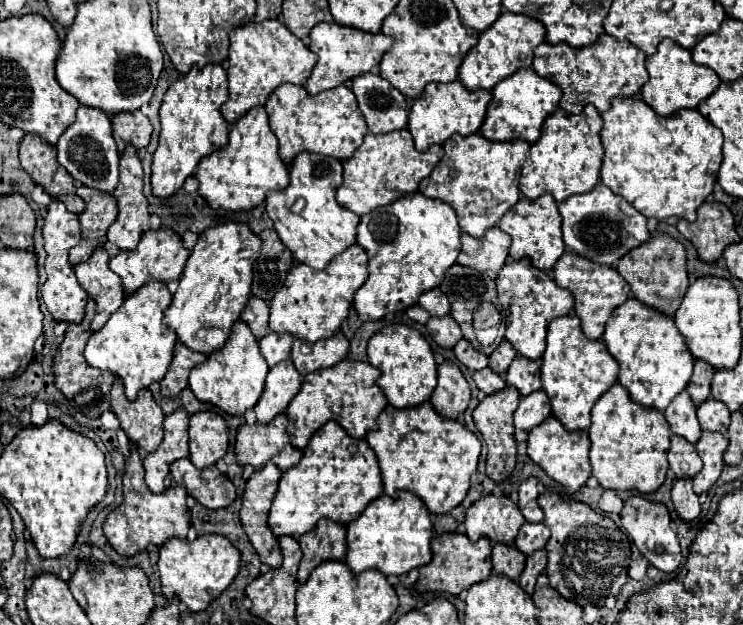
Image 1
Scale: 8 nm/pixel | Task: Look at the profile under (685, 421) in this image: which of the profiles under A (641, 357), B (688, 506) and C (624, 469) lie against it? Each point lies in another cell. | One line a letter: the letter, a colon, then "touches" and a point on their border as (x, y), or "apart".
A: touches (673, 399)
B: apart
C: touches (667, 422)

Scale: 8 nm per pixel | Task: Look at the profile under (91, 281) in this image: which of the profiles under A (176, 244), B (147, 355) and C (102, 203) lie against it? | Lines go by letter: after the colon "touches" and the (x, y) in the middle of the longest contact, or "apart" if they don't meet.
A: touches (117, 275)
B: touches (110, 315)
C: touches (88, 256)

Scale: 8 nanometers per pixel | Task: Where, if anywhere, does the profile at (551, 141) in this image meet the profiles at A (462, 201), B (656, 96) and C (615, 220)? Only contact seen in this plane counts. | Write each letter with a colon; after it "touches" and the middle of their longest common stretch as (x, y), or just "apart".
A: touches (521, 169)
B: apart
C: touches (578, 193)

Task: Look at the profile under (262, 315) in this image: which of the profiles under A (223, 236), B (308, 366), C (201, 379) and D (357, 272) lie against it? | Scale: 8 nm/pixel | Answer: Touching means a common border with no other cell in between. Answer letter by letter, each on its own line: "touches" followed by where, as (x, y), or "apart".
A: touches (245, 306)
B: apart
C: touches (249, 328)
D: touches (268, 316)

